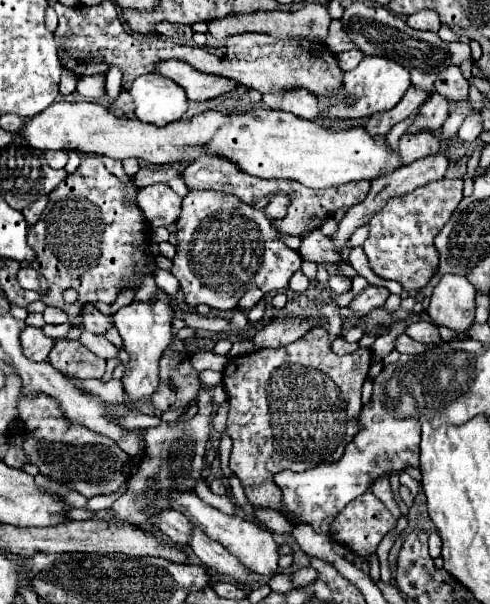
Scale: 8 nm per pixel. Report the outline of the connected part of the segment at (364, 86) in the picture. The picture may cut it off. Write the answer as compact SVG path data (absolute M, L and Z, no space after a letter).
M365 55L363 61L355 69L345 73L345 81L343 81L345 101L341 105L331 107L325 117L329 117L329 119L357 119L357 117L371 117L371 113L377 113L377 111L393 109L393 105L401 101L401 97L409 89L409 85L411 85L409 71L403 69L399 63L385 59L385 57Z

